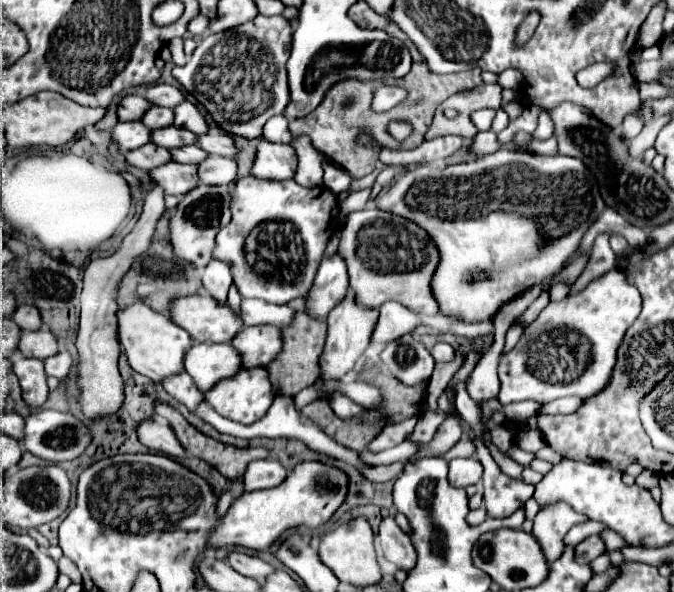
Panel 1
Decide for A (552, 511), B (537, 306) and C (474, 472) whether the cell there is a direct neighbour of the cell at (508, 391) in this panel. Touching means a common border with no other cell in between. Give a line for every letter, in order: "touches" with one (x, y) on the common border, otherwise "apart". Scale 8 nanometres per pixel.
A: apart
B: touches (537, 315)
C: apart

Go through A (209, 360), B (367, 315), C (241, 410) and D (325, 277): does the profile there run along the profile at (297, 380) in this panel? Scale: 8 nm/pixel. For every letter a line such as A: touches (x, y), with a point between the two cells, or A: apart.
A: apart
B: touches (323, 348)
C: touches (270, 380)
D: touches (316, 317)

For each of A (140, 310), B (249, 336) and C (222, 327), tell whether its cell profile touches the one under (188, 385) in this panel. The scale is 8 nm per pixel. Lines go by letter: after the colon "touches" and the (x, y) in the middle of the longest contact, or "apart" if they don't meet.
A: touches (172, 376)
B: apart
C: apart

